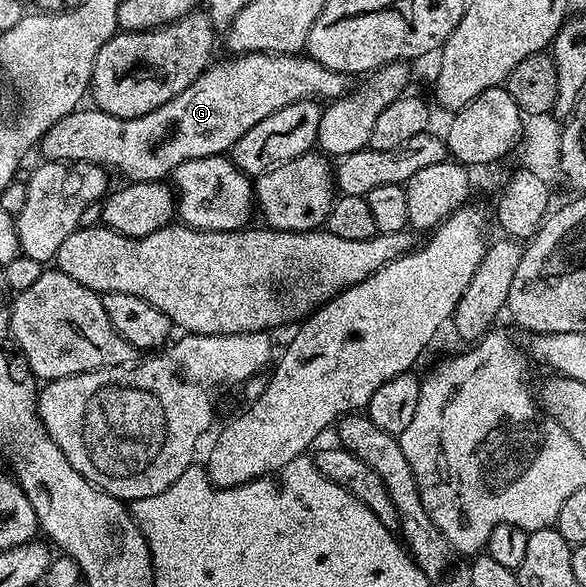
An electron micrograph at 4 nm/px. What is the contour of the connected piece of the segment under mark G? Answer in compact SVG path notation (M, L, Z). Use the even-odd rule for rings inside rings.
M263 52L260 54L238 54L227 57L228 58L222 59L221 62L213 61L185 90L178 92L178 96L174 96L166 104L154 108L154 112L146 112L146 116L138 116L137 118L119 118L118 116L110 116L104 110L98 110L95 108L84 110L85 108L78 108L74 112L62 116L62 120L58 120L49 128L47 134L40 139L38 149L45 154L43 157L50 162L93 162L94 165L103 166L109 171L114 172L114 170L117 170L118 173L125 174L125 179L127 179L128 182L157 182L159 180L167 179L169 175L171 175L172 171L178 168L178 164L182 164L186 160L194 160L195 158L201 158L202 156L214 156L215 154L224 154L225 152L231 151L238 139L244 133L250 131L250 128L253 128L259 121L270 116L274 111L281 110L292 102L298 102L303 99L331 100L334 98L340 98L342 95L348 94L354 88L353 75L334 72L330 68L318 64L313 58L301 56L299 53L269 54Z

